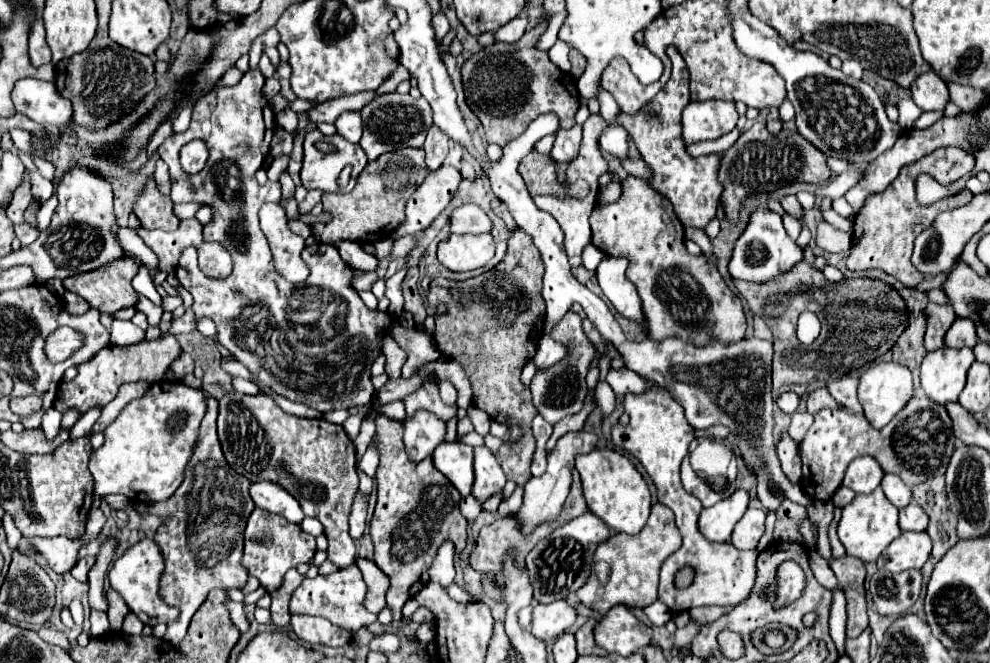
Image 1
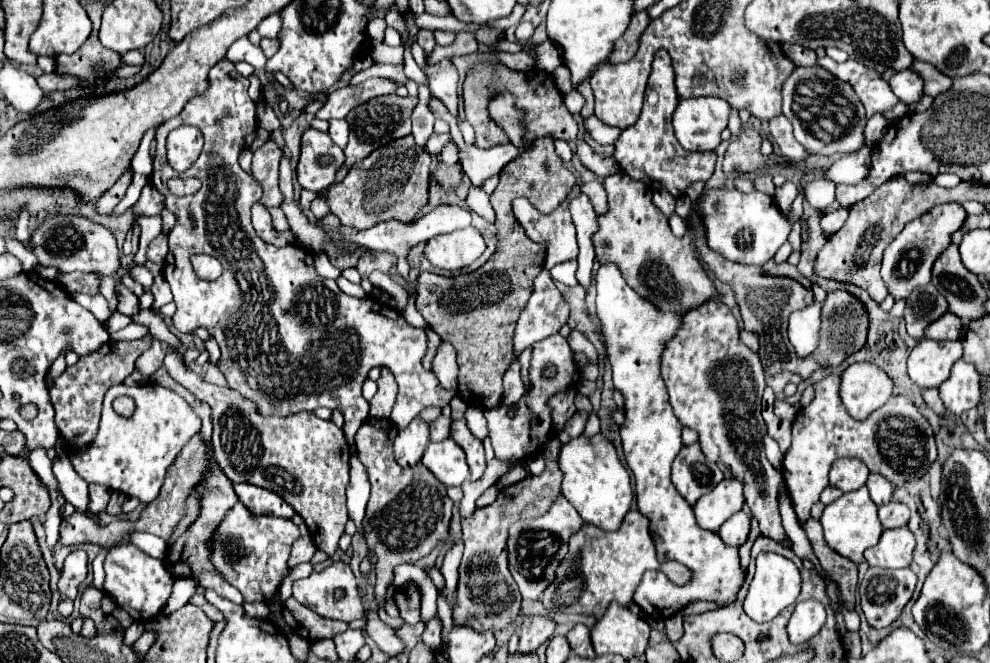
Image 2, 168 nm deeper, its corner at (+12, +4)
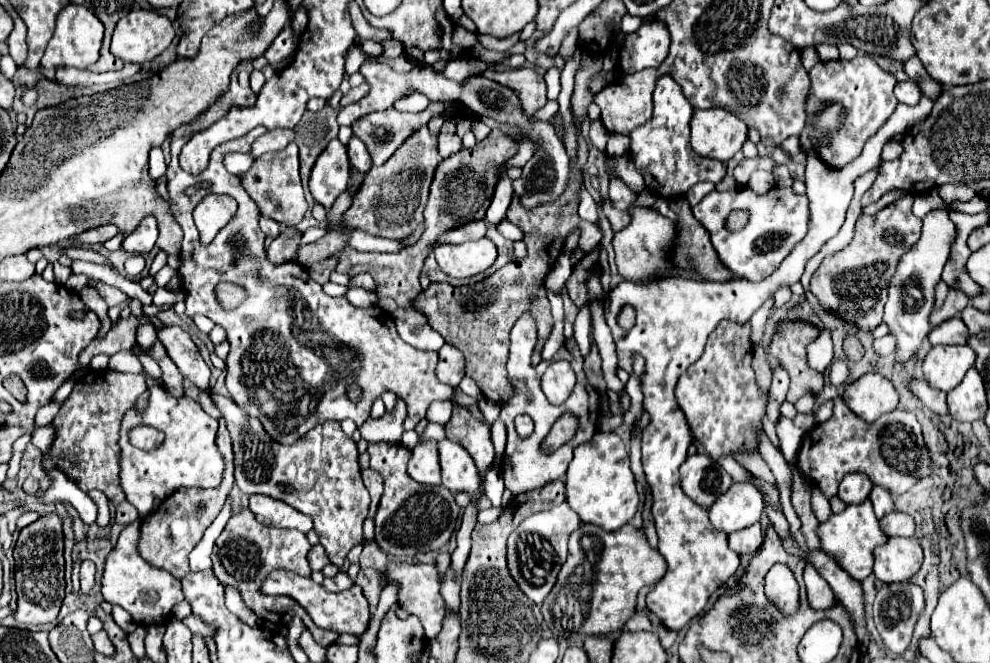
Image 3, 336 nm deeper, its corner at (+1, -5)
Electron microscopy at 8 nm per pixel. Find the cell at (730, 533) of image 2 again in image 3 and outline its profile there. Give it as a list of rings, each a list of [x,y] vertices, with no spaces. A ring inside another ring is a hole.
[[[759,522],[749,528],[743,528],[743,530],[729,534],[729,546],[737,554],[755,554],[761,548],[761,544],[763,544],[763,536],[761,536]]]

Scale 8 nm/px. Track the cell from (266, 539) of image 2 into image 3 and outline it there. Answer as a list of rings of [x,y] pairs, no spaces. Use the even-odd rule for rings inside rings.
[[[243,510],[241,514],[233,516],[225,530],[221,532],[221,536],[215,542],[211,560],[213,560],[213,572],[219,578],[221,584],[231,584],[235,586],[245,604],[261,618],[261,620],[269,620],[275,624],[287,624],[289,618],[293,614],[301,616],[303,624],[311,630],[313,638],[321,644],[321,646],[331,646],[335,644],[335,640],[339,638],[335,632],[327,632],[327,630],[319,630],[319,626],[315,626],[307,614],[307,610],[303,610],[301,606],[297,606],[297,602],[293,598],[287,596],[263,596],[261,592],[261,584],[263,578],[267,574],[271,574],[271,570],[291,570],[297,572],[299,576],[309,576],[309,564],[307,564],[307,552],[311,550],[309,540],[305,538],[303,532],[299,530],[275,530],[271,526],[263,526],[261,522],[255,522],[255,515],[249,510]]]

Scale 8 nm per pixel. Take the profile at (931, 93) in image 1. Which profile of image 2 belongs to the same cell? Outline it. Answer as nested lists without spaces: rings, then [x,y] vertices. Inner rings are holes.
[[[904,69],[904,71],[898,71],[890,77],[890,89],[894,91],[894,95],[900,101],[910,105],[922,97],[924,83],[920,81],[920,77],[916,77],[916,73],[912,69]]]

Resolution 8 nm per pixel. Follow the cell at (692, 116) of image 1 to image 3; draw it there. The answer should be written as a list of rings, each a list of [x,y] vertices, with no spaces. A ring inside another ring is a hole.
[[[723,108],[695,110],[691,120],[691,146],[703,158],[727,162],[741,150],[747,124]]]

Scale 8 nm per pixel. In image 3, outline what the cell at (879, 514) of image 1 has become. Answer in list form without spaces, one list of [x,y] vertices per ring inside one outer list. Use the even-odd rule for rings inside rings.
[[[865,500],[863,504],[851,504],[845,508],[845,512],[833,514],[825,524],[819,524],[819,538],[821,550],[839,562],[839,566],[843,566],[843,570],[847,570],[855,580],[863,580],[873,572],[873,550],[889,540],[879,526],[871,500]]]

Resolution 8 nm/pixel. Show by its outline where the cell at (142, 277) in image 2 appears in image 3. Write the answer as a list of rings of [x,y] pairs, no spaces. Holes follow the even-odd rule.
[[[164,266],[154,277],[155,283],[158,287],[165,287],[171,278],[177,274],[170,266]]]

